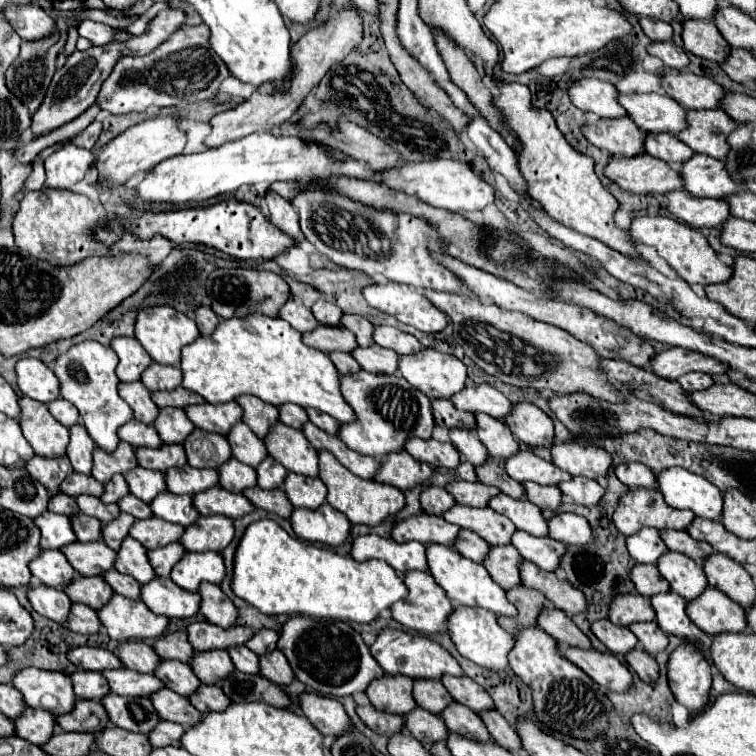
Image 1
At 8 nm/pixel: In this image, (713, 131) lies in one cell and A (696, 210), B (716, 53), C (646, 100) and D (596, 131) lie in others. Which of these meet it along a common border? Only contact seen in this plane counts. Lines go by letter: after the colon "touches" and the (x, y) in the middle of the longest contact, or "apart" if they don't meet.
A: apart
B: apart
C: touches (686, 123)
D: apart

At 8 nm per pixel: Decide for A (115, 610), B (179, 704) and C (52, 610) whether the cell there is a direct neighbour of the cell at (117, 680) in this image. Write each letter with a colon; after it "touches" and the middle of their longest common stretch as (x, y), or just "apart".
A: apart
B: touches (154, 691)
C: apart

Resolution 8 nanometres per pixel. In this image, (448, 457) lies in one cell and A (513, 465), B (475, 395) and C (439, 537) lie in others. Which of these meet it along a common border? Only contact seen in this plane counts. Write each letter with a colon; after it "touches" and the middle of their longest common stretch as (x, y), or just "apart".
A: apart
B: apart
C: apart

